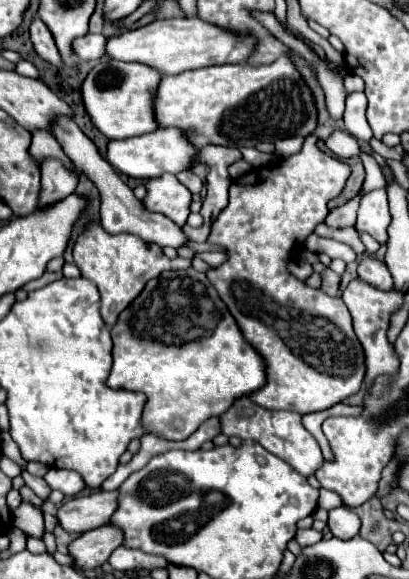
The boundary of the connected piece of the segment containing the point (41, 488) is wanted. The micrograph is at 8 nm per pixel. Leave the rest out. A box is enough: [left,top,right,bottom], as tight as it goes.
[21,469,49,499]

